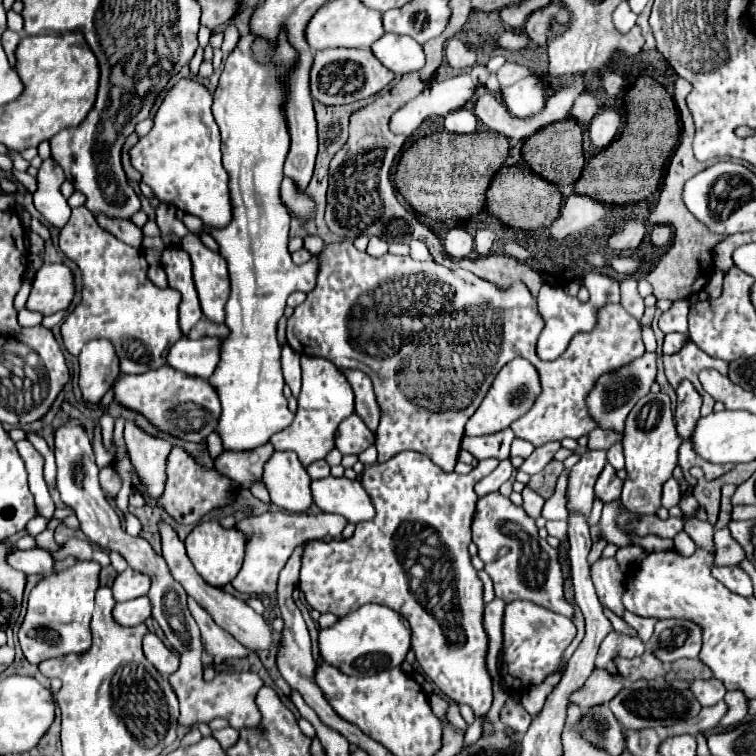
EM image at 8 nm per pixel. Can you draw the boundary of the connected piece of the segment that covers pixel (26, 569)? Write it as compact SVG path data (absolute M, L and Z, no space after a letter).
M13 549L7 555L7 563L13 569L23 571L25 575L31 575L31 573L51 573L51 567L53 567L51 553L45 551L45 549L27 549L27 551Z

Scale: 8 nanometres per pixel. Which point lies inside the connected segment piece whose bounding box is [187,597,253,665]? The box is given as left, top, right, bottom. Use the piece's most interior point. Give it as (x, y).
(220, 644)

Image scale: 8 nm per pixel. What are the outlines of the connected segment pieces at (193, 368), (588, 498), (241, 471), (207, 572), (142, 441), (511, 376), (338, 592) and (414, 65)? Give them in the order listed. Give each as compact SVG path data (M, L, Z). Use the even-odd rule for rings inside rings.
M181 337L167 355L167 365L177 371L183 371L193 377L209 379L219 363L219 339L203 337L203 339L185 339Z
M589 449L581 455L579 463L569 473L569 511L579 511L589 515L593 505L593 485L603 471L605 465L605 451L603 449Z
M265 443L255 451L223 451L215 459L215 469L249 489L255 481L263 481L263 469L273 453L275 449L271 443Z
M201 521L195 525L195 529L185 539L187 555L193 561L197 573L215 587L223 587L225 583L233 581L233 577L239 573L243 557L245 557L245 533L231 527L225 529L219 521Z
M133 423L125 425L125 441L131 455L131 463L135 465L135 473L139 475L139 483L149 499L159 499L163 495L163 487L167 481L165 467L171 445L163 439L155 439L145 435Z
M513 359L497 373L483 403L467 421L465 435L467 437L491 435L509 427L515 419L519 419L519 415L523 415L523 411L527 411L527 407L531 407L531 403L535 401L535 395L539 395L539 377L537 377L535 367L531 367L531 363L527 363L525 359Z
M401 451L387 463L371 465L363 473L361 483L371 495L371 501L375 503L375 519L367 523L357 523L357 529L349 539L305 541L299 573L299 589L305 593L307 603L319 613L333 613L337 617L345 617L367 603L377 603L391 607L403 619L407 619L411 625L411 649L423 673L453 703L467 703L475 711L475 715L483 715L489 711L493 701L493 681L487 669L489 637L483 627L483 583L477 577L477 571L471 567L467 547L471 543L471 521L475 515L475 503L479 499L473 491L473 485L479 479L487 477L497 465L499 459L487 457L479 461L477 467L473 467L473 471L467 475L443 473L431 463L429 457L417 451ZM451 613L459 621L457 625L461 627L461 641L451 641L447 637L449 627L455 627L449 623Z
M385 33L381 39L377 39L371 45L371 51L395 75L405 75L405 73L417 71L425 63L421 45L407 35Z

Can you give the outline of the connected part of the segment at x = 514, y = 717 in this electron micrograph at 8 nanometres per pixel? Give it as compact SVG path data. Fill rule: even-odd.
M507 699L505 707L501 711L501 723L505 727L521 733L521 731L527 731L527 727L531 725L531 717L529 717L529 713L521 705L513 703L513 699Z

